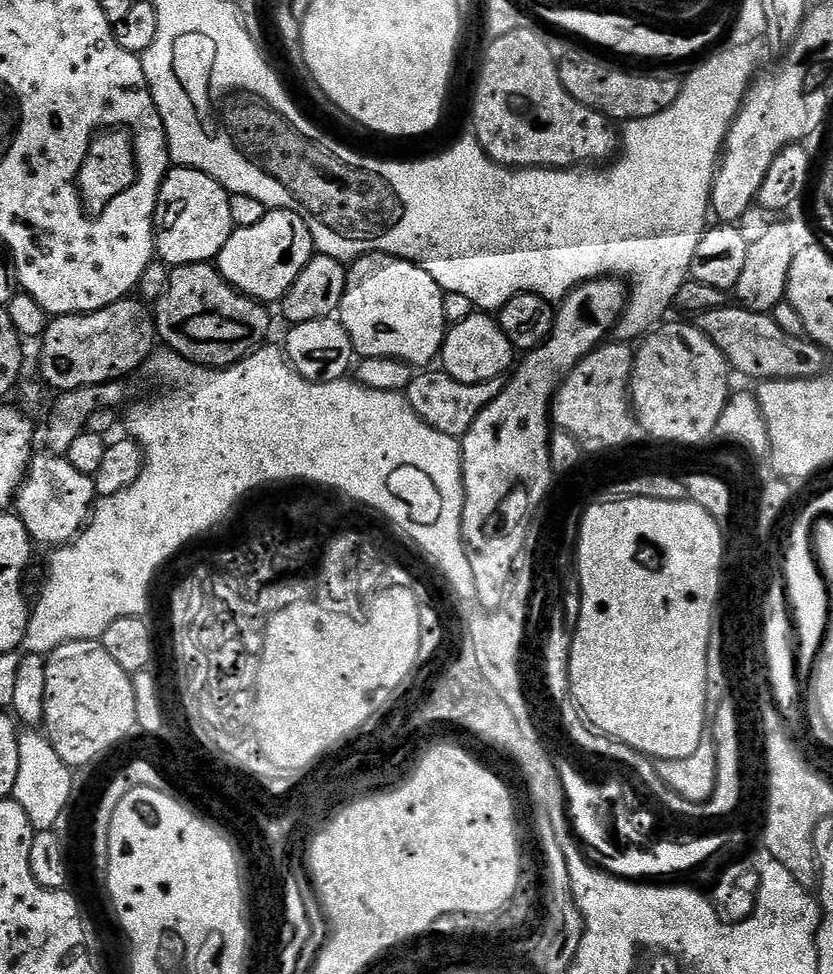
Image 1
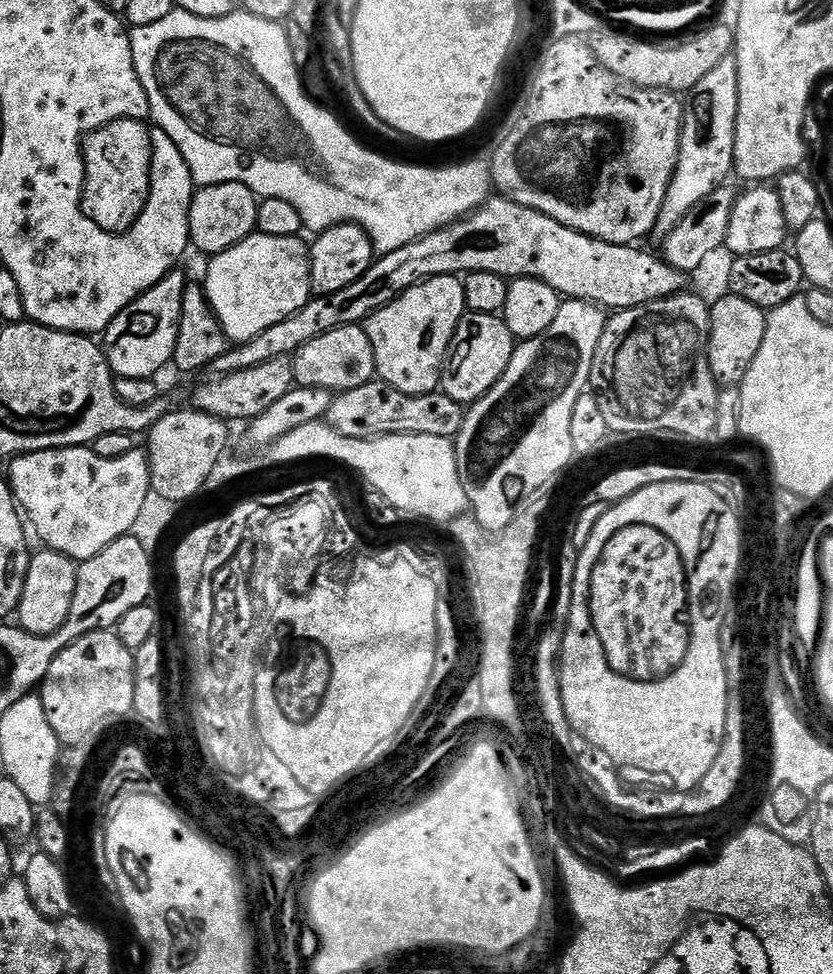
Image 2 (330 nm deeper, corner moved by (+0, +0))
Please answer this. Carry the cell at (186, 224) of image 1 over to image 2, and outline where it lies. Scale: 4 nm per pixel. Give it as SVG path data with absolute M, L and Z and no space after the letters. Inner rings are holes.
M226 182L218 186L200 188L192 197L190 206L191 247L205 252L205 257L211 258L220 252L230 250L238 242L256 232L258 218L258 198L246 186L238 182Z

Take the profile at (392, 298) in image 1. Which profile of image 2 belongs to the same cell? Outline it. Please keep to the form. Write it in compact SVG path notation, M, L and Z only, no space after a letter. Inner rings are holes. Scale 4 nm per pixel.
M454 276L423 280L394 298L394 302L382 306L382 310L369 316L362 325L370 338L370 346L374 346L376 376L407 396L437 391L444 355L465 311L464 285Z

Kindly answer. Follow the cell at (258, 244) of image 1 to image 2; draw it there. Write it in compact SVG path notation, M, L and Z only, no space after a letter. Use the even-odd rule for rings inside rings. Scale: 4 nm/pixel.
M256 232L207 261L208 273L202 287L229 341L241 344L254 338L254 334L262 334L262 330L290 318L312 299L312 257L309 245L302 241L300 236L273 238Z

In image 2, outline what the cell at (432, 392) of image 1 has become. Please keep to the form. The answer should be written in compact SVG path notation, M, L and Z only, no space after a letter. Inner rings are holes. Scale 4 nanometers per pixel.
M374 378L358 390L346 390L333 395L326 422L338 434L346 438L372 440L375 436L413 436L434 434L438 438L452 440L462 430L465 405L454 402L439 390L407 396L402 390L394 390L385 380Z

